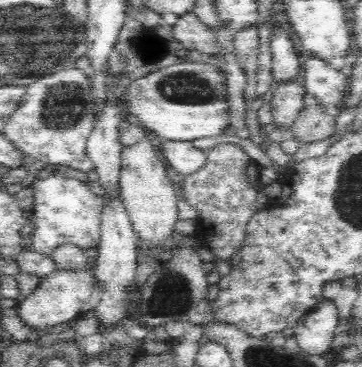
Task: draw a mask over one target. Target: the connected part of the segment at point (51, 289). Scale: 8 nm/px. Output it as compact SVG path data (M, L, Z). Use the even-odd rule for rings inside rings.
M93 260L78 272L56 269L52 274L42 278L38 288L29 291L27 298L17 308L18 316L31 331L42 333L51 331L51 328L75 319L80 310L88 304L90 296L96 292L100 296L102 286L98 286L93 274Z

